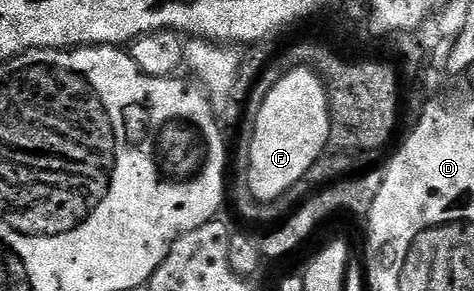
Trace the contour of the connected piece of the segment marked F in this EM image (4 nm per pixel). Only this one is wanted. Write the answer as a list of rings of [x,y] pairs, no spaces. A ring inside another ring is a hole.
[[[294,66],[283,71],[282,77],[268,90],[260,110],[252,117],[254,133],[250,136],[250,165],[246,168],[246,184],[249,195],[260,201],[275,200],[287,192],[327,151],[330,139],[330,99],[326,96],[326,86],[319,73],[309,66]]]

